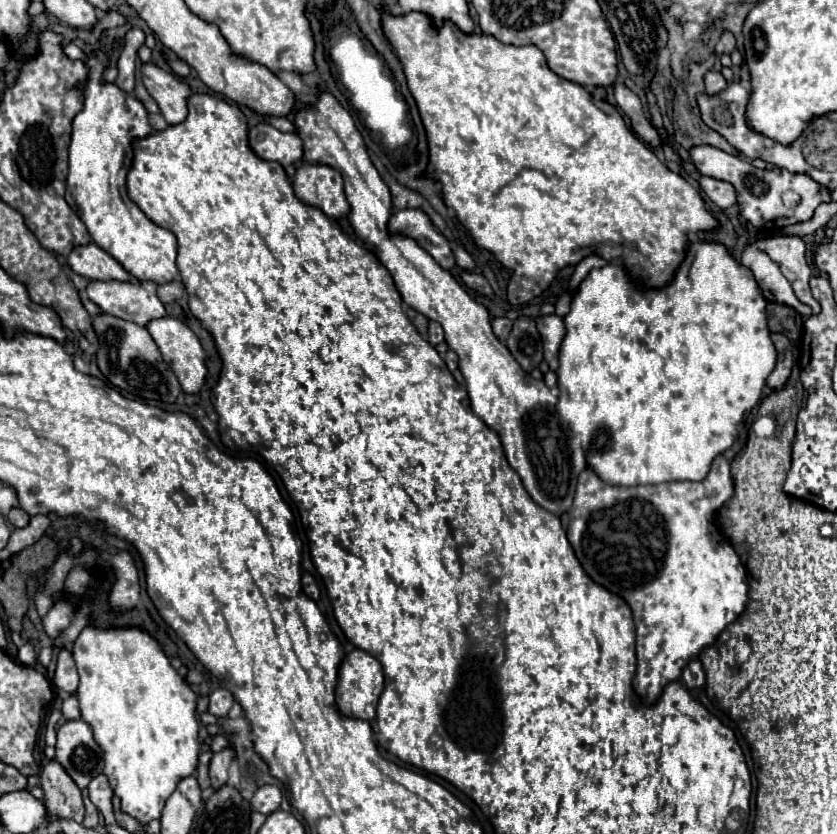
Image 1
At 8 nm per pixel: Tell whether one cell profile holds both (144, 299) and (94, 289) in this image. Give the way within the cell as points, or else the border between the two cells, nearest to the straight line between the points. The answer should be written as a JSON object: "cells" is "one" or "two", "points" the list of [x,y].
{"cells":"one","points":[[100,289]]}

